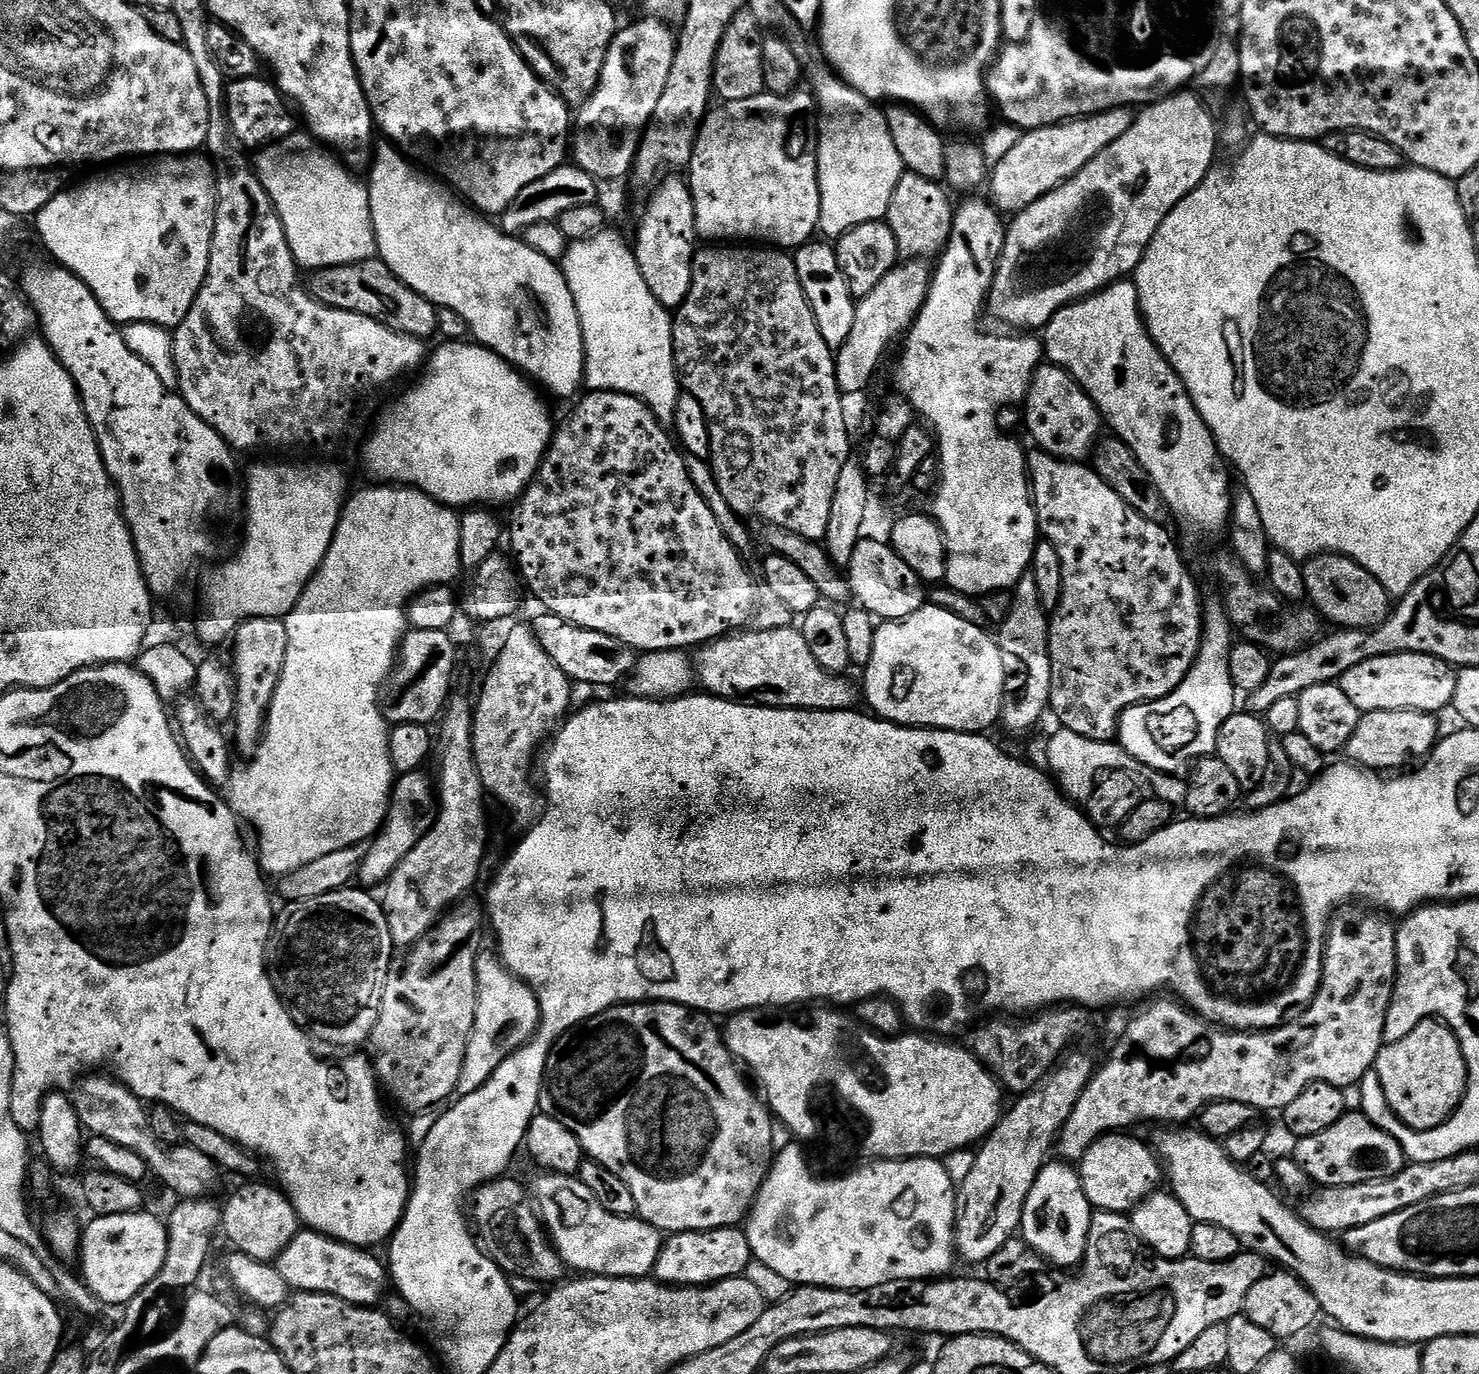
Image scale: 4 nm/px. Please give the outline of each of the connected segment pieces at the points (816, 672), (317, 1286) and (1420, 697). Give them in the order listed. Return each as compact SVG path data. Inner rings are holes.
M799 627L760 628L756 632L752 631L740 630L695 649L694 676L707 695L742 704L759 704L761 708L801 708L804 712L842 712L857 707L857 685L855 688L847 680L847 675L822 670L822 666L818 666L814 659L814 654L810 654L810 646L806 646L806 638Z
M301 1230L288 1243L286 1250L276 1257L274 1267L280 1271L282 1278L286 1278L289 1289L296 1292L330 1294L363 1308L374 1308L381 1303L380 1299L383 1301L389 1295L390 1272L381 1257L379 1260L372 1255L376 1254L333 1240L321 1232Z
M1403 652L1382 658L1370 658L1354 670L1346 670L1338 682L1346 690L1346 698L1358 706L1361 714L1378 710L1418 710L1440 714L1451 705L1456 685L1456 672L1453 665L1417 652Z

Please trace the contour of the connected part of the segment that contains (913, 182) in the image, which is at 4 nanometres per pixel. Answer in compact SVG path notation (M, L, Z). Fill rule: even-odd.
M905 171L894 190L894 198L890 198L890 206L886 217L886 223L890 226L890 230L894 230L894 238L898 238L898 250L905 261L924 262L927 256L936 258L943 253L944 246L948 243L952 233L952 218L954 215L954 204L948 201L947 195L949 196L949 193L943 183L918 178L918 174Z

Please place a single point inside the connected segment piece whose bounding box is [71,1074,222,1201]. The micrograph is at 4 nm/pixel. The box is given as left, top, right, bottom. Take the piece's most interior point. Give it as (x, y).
(107, 1108)

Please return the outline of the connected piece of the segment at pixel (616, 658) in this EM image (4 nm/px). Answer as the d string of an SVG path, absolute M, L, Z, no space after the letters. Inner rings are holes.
M540 614L536 621L531 621L533 634L542 644L542 650L554 658L558 670L566 674L577 685L580 684L616 684L627 681L634 669L638 653L636 649L610 638L610 634L598 634L598 630L586 630L566 622L551 614Z

